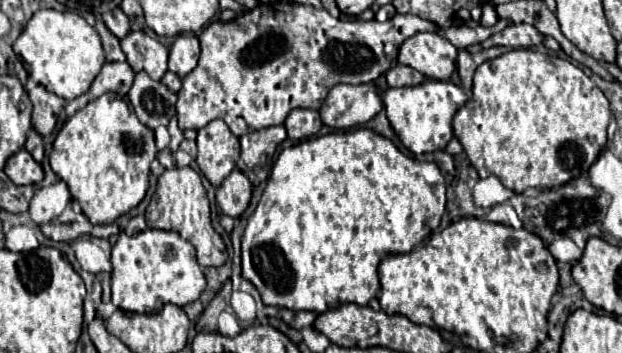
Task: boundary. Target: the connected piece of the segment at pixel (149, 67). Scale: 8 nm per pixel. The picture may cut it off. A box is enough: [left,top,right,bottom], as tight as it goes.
[121,31,169,79]

